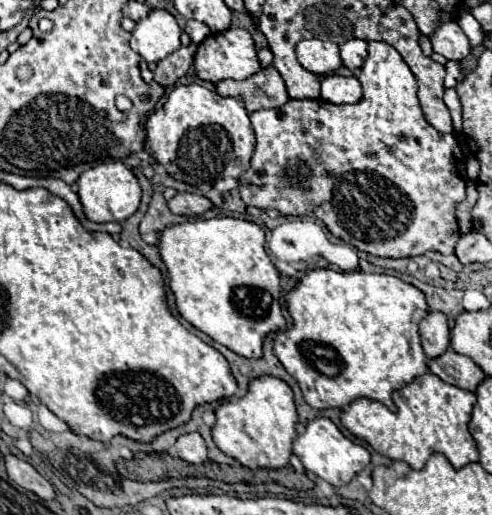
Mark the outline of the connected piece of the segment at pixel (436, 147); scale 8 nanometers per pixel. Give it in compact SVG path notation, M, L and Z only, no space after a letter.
M369 42L369 56L361 68L359 74L361 86L363 86L363 98L357 104L345 104L337 106L325 100L289 100L281 108L275 110L259 110L251 114L251 128L255 132L257 144L255 152L251 158L251 168L239 178L239 190L241 198L247 206L255 206L261 210L277 210L285 216L317 216L325 222L329 232L363 250L373 256L385 256L385 258L409 258L409 256L419 256L425 254L427 250L437 250L441 254L453 254L455 244L459 240L459 226L455 218L455 206L465 198L465 188L467 188L467 174L465 174L465 156L457 144L457 138L453 134L441 134L437 132L425 118L419 106L417 98L417 78L409 70L407 62L401 58L401 54L389 46L387 42Z

